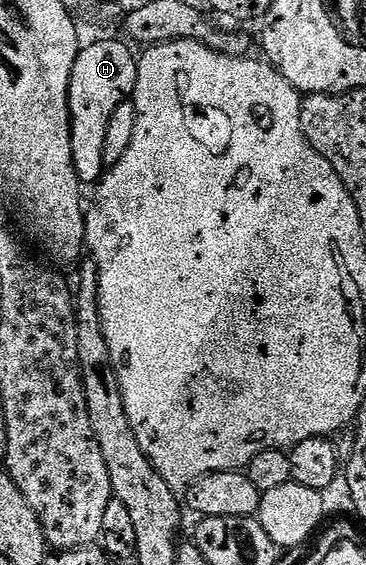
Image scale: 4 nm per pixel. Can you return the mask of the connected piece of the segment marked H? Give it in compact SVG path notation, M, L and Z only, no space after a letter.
M113 39L96 40L92 47L80 49L77 60L73 64L73 72L69 80L69 112L71 113L71 143L73 144L73 168L77 172L80 183L98 183L105 173L105 132L109 128L109 116L117 112L117 104L128 101L135 93L137 84L136 55L131 55L132 47L126 41L114 42Z

